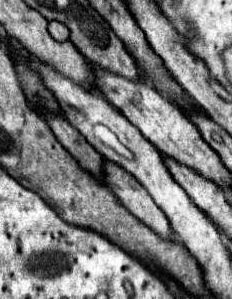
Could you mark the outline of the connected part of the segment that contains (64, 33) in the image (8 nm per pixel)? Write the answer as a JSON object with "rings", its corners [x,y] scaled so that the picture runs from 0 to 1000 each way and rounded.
{"rings":[[[246,67],[211,74],[211,114],[220,114],[237,134],[254,134],[254,140],[297,134],[297,94],[280,94],[280,80],[263,80],[263,74],[246,74]]]}

